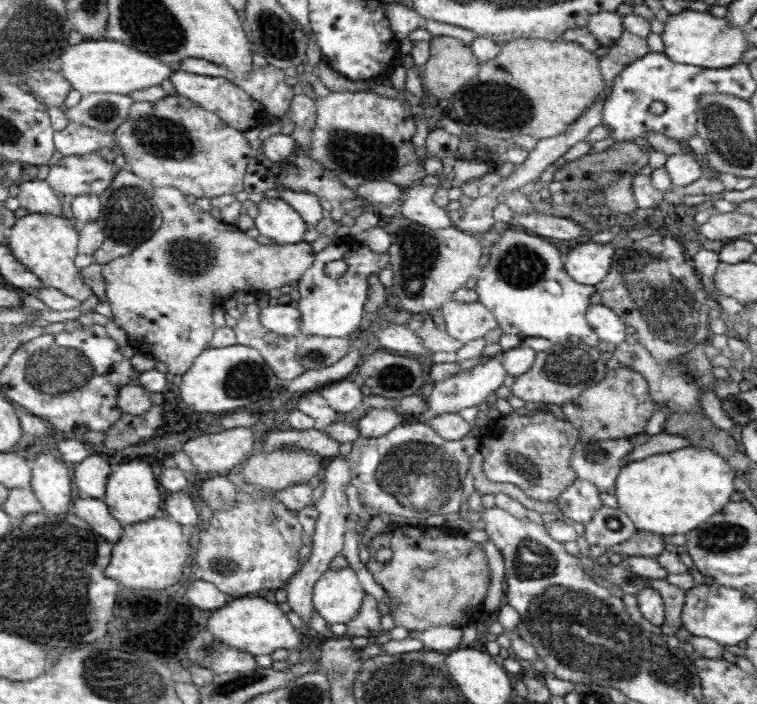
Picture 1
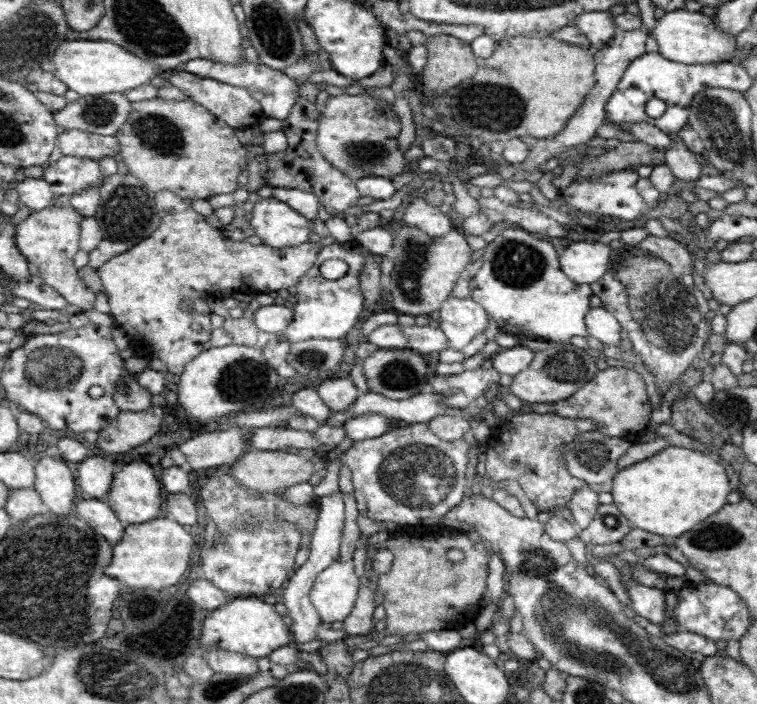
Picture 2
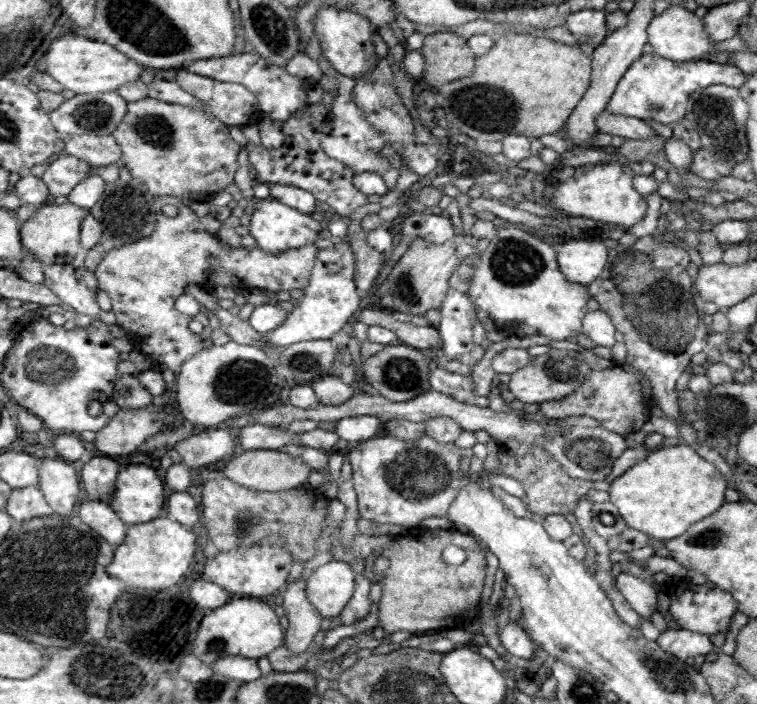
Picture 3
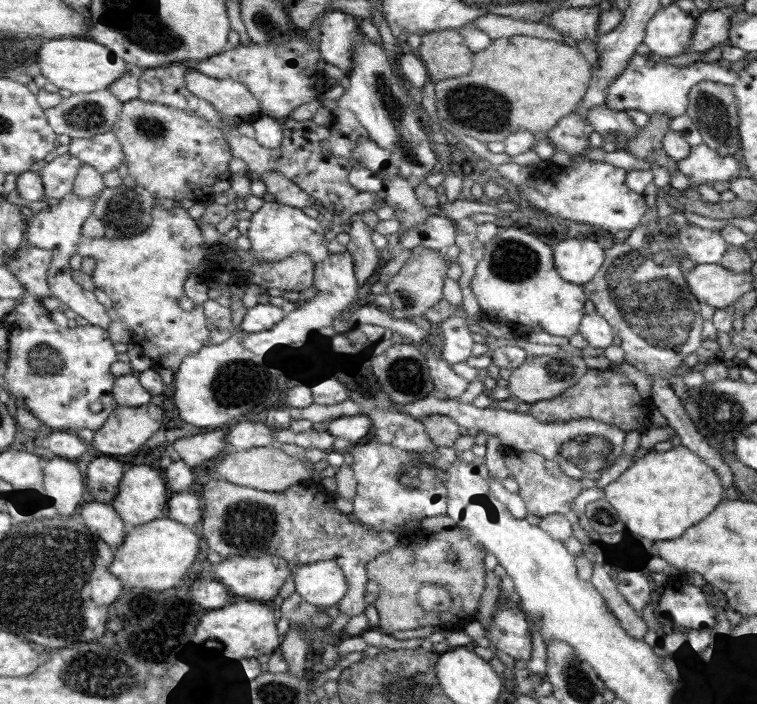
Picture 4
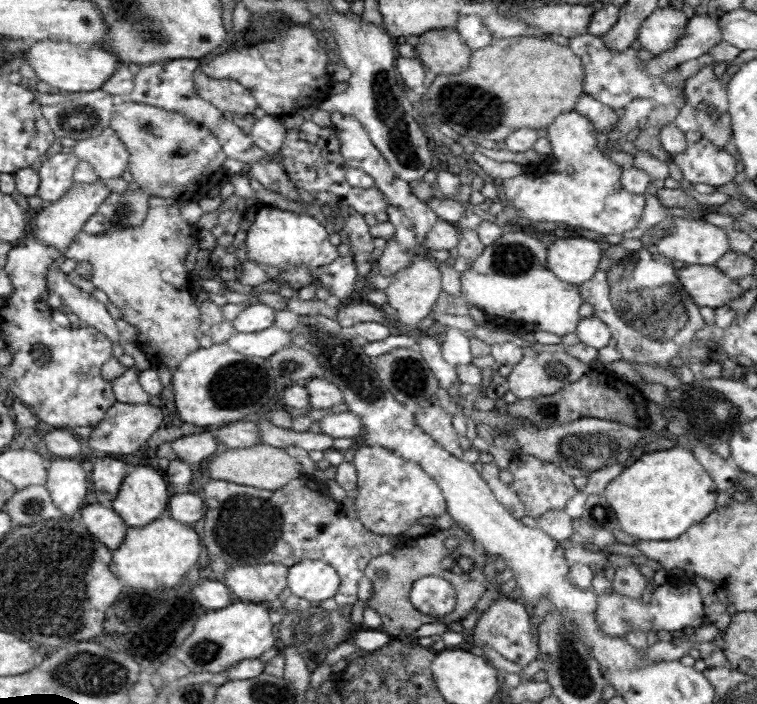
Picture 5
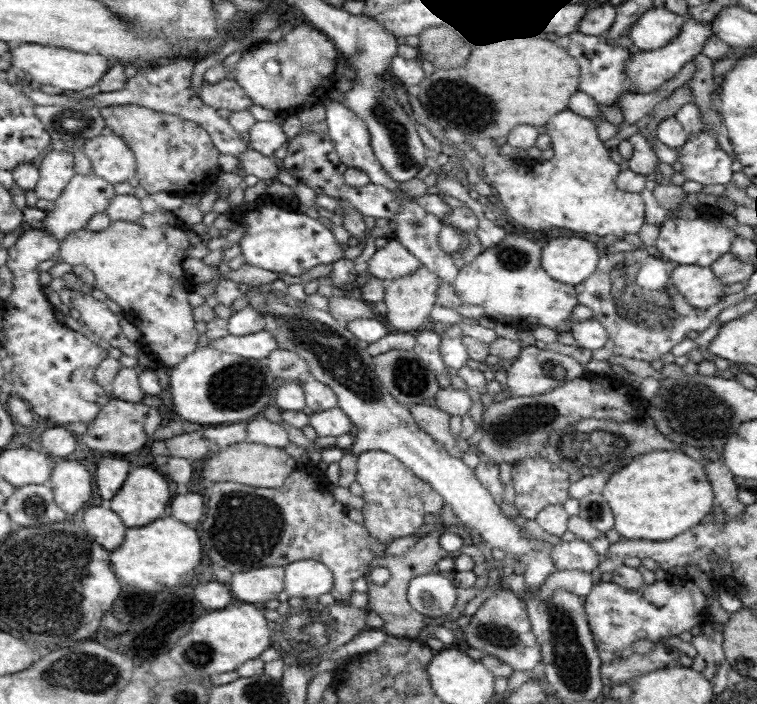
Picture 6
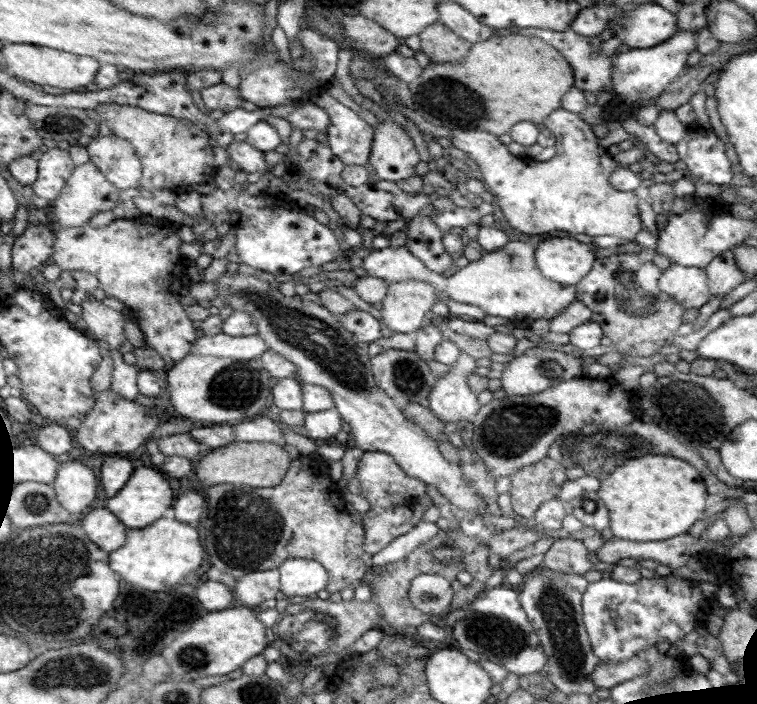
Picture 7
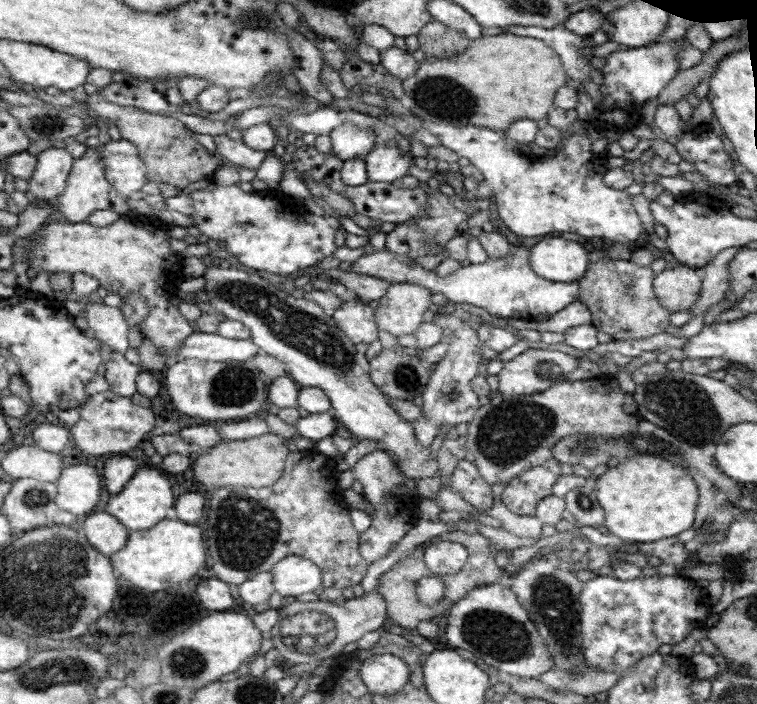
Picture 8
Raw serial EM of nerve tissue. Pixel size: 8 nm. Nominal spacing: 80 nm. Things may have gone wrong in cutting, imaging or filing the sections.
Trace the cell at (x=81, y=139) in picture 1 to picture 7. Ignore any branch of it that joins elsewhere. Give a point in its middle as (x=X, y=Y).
(x=116, y=157)

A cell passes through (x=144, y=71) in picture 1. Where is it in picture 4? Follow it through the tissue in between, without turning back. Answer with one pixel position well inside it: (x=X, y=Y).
(x=79, y=65)

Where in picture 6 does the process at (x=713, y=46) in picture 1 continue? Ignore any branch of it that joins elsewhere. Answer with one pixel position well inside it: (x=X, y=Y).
(x=655, y=29)

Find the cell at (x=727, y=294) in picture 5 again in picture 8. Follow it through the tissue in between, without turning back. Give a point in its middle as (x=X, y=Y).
(x=676, y=287)

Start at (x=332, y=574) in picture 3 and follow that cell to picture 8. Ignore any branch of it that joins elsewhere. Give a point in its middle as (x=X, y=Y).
(x=296, y=576)

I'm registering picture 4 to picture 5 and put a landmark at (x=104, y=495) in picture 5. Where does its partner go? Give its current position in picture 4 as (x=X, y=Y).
(x=104, y=495)

